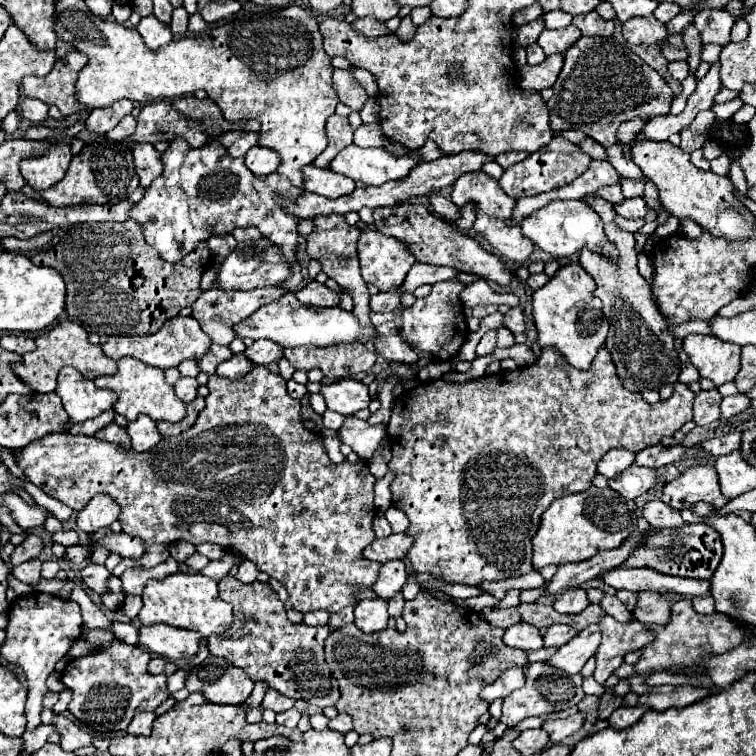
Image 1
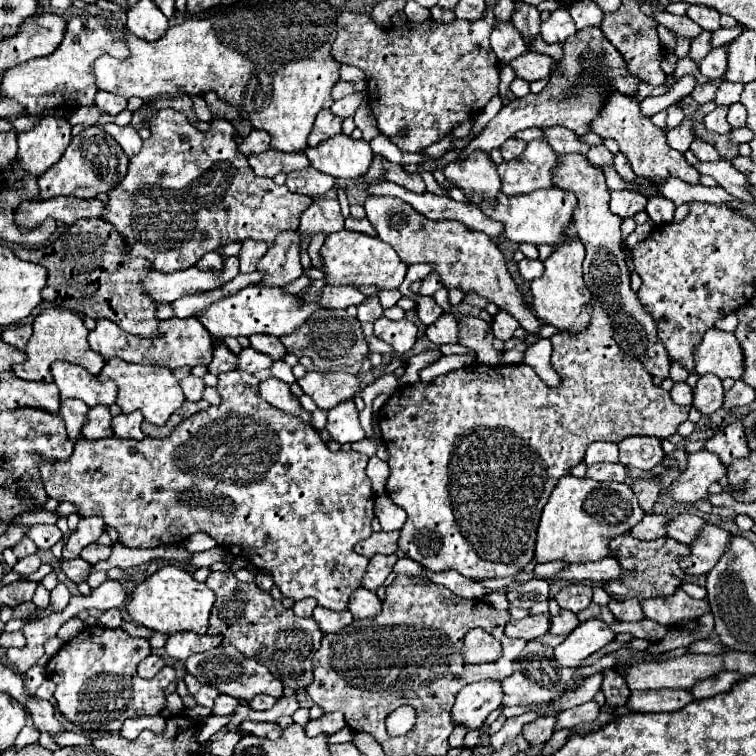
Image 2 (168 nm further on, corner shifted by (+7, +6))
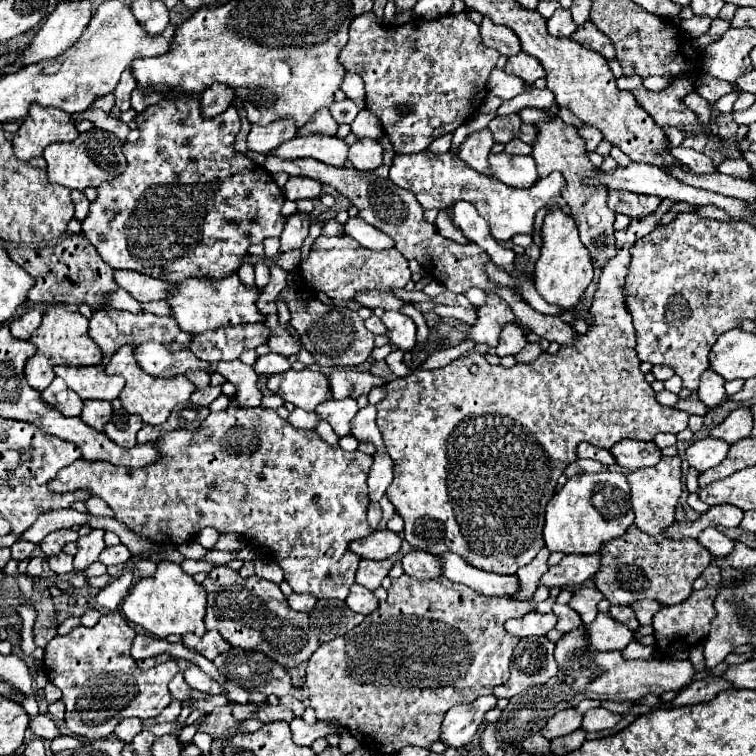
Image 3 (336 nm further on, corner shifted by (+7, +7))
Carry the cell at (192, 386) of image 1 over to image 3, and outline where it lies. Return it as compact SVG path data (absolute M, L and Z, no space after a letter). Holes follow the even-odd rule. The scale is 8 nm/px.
M207 387L207 389L197 389L193 395L191 395L191 401L195 405L211 405L211 401L215 401L217 397L221 395L221 387Z

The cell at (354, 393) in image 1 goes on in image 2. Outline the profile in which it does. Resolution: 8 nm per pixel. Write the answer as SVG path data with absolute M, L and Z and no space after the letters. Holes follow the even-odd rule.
M307 372L297 382L323 410L331 410L337 404L355 398L361 390L359 378L347 372Z

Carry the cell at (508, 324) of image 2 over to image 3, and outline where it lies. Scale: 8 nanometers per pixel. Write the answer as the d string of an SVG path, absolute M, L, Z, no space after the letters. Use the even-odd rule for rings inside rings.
M509 325L505 327L505 331L501 333L501 343L497 345L497 355L499 357L507 357L507 355L517 355L523 347L525 347L527 339L523 335L523 331L519 329L519 325Z

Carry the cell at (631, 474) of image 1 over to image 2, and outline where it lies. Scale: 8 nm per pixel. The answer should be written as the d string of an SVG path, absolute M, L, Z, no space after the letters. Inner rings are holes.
M621 462L617 464L593 464L587 470L587 476L599 480L599 482L627 482L629 474L627 474L627 466L623 466Z

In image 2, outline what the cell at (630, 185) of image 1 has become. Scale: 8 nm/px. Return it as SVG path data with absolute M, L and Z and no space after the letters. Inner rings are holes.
M619 152L617 156L615 156L615 170L617 170L617 174L625 180L625 182L635 182L637 180L637 176L635 176L635 172L631 170L631 164L629 164L629 160Z

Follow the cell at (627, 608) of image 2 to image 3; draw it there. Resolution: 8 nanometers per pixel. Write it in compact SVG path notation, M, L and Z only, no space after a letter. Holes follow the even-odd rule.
M643 599L643 601L633 603L631 607L633 607L633 611L635 611L635 615L637 615L637 619L639 619L641 625L651 625L653 615L655 615L663 605L657 603L657 601L653 601L653 599Z

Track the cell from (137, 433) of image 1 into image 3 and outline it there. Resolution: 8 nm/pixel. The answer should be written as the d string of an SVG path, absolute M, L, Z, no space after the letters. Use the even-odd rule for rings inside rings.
M125 409L113 411L111 419L105 423L105 435L115 441L119 447L129 449L135 447L135 435L143 427L143 419L139 415L131 415Z

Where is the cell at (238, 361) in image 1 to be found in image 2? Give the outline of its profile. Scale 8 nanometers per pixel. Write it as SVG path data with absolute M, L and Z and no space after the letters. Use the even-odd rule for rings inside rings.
M243 348L239 354L237 354L237 372L259 372L263 368L271 368L273 360L253 348Z

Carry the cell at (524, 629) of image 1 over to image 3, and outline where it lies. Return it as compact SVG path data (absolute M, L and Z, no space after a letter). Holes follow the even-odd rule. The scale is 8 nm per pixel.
M531 611L519 619L509 619L505 623L505 629L517 637L541 637L547 635L555 627L557 619L553 613L537 613Z

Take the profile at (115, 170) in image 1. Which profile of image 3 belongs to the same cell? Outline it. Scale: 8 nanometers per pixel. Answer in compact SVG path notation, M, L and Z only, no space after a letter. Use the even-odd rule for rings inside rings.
M91 129L87 133L81 133L71 143L53 143L45 147L43 157L47 161L49 181L57 185L65 185L69 189L87 189L97 187L105 181L115 179L125 171L125 155L123 155L123 143L109 131L103 129Z

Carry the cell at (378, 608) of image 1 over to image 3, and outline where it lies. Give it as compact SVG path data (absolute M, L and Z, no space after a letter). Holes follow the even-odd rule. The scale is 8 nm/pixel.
M357 583L351 587L351 593L347 595L345 603L347 603L347 607L349 607L351 611L363 613L363 615L369 615L369 613L373 613L373 611L379 607L377 597L375 597L367 587L357 585Z

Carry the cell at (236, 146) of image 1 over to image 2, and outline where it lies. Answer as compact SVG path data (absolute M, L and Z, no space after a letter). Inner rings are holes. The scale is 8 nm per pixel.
M251 130L249 136L243 138L243 142L239 144L239 152L243 154L259 154L259 152L265 152L269 150L269 142L271 142L271 136L265 132L265 130Z

